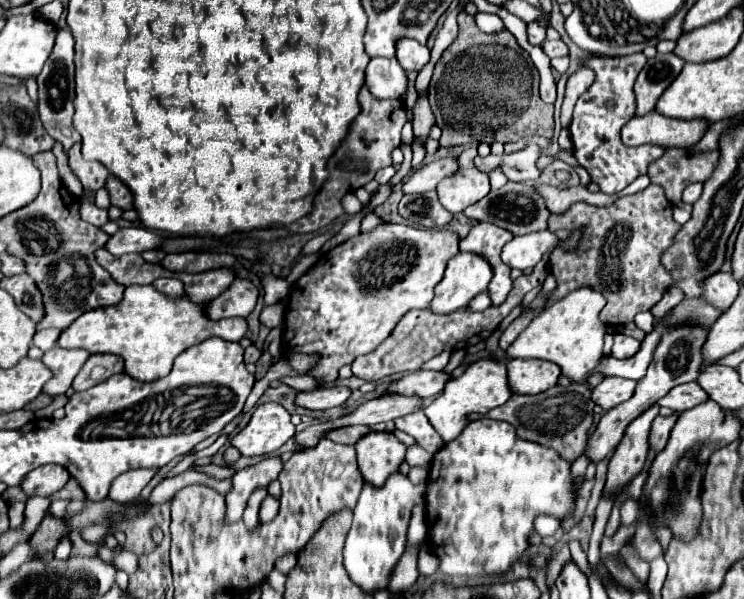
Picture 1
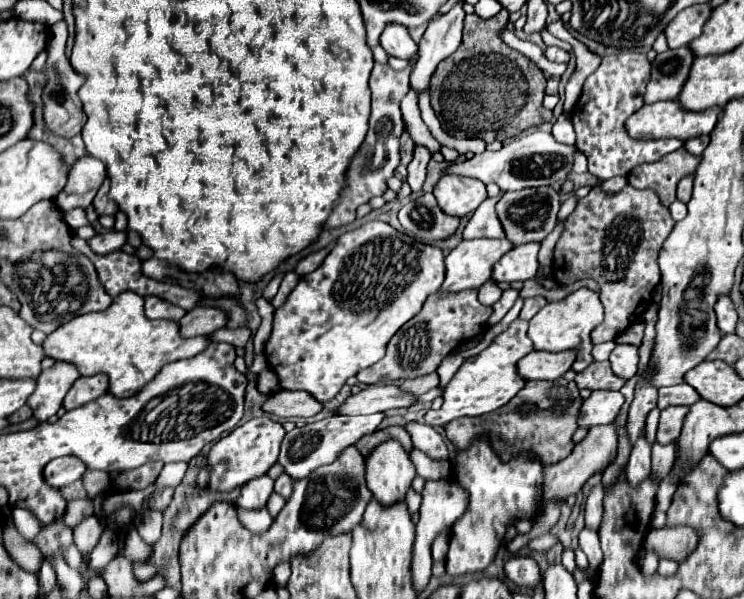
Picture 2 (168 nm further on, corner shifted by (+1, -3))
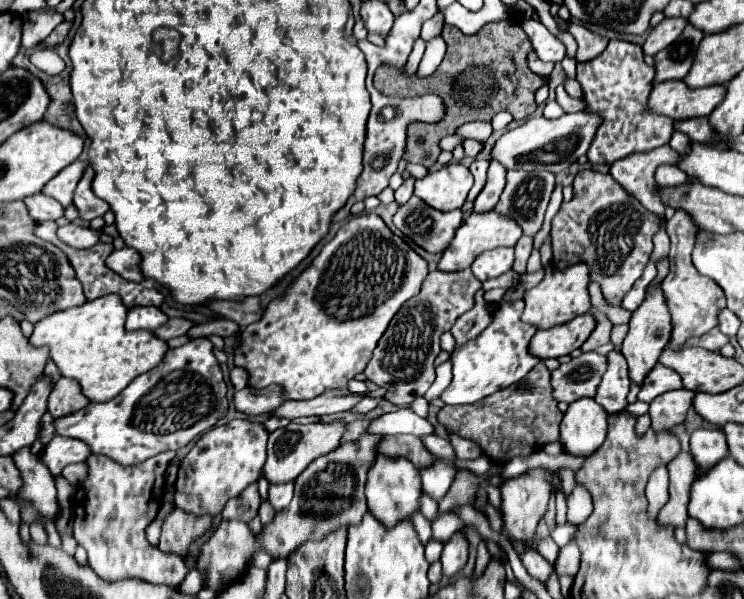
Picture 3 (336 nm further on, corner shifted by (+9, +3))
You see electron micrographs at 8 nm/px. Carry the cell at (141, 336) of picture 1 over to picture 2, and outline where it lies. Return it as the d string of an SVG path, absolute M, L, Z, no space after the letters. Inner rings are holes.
M127 290L119 294L107 310L83 314L63 324L59 330L45 338L45 356L73 362L81 376L105 372L109 376L109 392L125 398L147 386L165 364L193 358L211 344L209 336L183 338L179 334L177 322L151 322L143 314L143 302L145 300L139 298L139 294L131 294Z

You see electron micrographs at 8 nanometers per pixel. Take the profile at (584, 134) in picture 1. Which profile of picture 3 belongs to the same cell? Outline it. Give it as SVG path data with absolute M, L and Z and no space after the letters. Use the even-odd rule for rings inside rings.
M617 38L609 40L607 48L591 62L577 64L577 80L583 86L587 102L585 110L599 112L605 120L587 152L591 164L611 164L633 152L647 152L669 142L673 134L673 120L667 120L667 116L659 116L647 108L653 78L655 70L645 64L641 46Z

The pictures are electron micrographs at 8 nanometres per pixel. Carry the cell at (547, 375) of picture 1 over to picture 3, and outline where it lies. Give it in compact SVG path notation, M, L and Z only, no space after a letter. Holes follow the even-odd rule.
M591 312L577 316L571 324L559 324L559 328L549 328L547 332L539 330L531 340L531 354L539 356L541 360L565 356L577 348L591 336L595 330L595 318Z

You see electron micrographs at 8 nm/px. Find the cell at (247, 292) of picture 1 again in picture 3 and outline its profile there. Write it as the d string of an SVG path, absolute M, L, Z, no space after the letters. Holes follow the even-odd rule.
M171 318L167 324L163 324L161 328L157 328L153 334L161 340L171 340L171 338L177 338L177 336L183 336L193 324L185 318Z

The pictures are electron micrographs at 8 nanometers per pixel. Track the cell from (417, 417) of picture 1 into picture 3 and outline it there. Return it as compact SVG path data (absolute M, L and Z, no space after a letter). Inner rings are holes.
M431 434L431 436L425 436L423 438L423 444L429 452L433 452L437 458L447 458L447 460L455 460L455 450L453 446L449 444L449 440L437 436L437 434Z

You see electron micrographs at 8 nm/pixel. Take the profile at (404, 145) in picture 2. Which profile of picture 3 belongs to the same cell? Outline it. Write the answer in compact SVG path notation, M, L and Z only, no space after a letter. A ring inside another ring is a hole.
M515 16L515 20L501 20L485 24L477 34L467 36L455 26L443 28L443 38L447 42L447 56L439 64L439 68L427 76L421 78L421 82L409 82L409 76L405 76L405 66L391 68L391 66L379 66L375 72L375 88L387 96L417 96L425 92L435 92L443 96L447 112L445 118L439 124L413 124L409 128L407 136L407 150L405 160L413 164L423 164L431 168L437 162L437 156L441 154L439 140L455 134L459 126L465 122L475 120L491 120L497 112L507 110L513 114L515 120L529 118L535 110L535 90L545 84L545 80L537 74L533 74L527 66L527 52L531 52L531 40L527 40L527 34L523 28L519 28L521 20Z

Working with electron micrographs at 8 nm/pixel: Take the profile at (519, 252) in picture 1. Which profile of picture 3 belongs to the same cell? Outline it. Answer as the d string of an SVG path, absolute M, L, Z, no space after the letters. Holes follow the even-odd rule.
M495 248L491 252L483 252L471 266L473 274L485 282L487 278L497 278L509 272L513 266L513 248Z

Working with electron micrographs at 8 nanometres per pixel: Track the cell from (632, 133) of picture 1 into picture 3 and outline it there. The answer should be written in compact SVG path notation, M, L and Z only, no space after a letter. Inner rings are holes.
M667 80L663 84L655 84L649 98L649 108L673 120L709 116L717 108L717 104L725 98L725 90L727 90L725 86L723 88L687 88L683 80L681 82Z

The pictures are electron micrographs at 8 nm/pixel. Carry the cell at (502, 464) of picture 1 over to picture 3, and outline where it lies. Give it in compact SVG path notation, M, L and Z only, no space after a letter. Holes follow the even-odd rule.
M453 534L449 542L443 546L441 564L445 576L455 576L467 562L467 540L461 534Z

